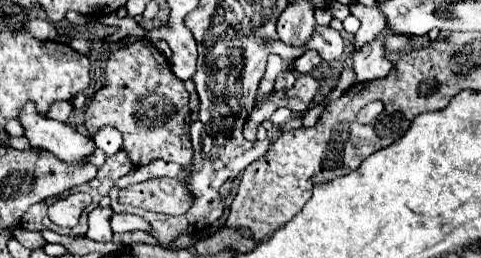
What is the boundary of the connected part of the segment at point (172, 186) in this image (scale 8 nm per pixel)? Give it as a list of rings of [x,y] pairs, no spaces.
[[[180,175],[176,179],[152,179],[162,183],[140,183],[140,185],[132,185],[128,189],[124,189],[120,193],[120,203],[126,203],[126,205],[134,205],[134,207],[142,207],[142,209],[148,209],[148,211],[154,211],[154,213],[166,213],[166,215],[184,215],[192,203],[194,203],[194,195],[190,195],[188,187],[186,187],[186,181],[188,181],[188,175]]]

